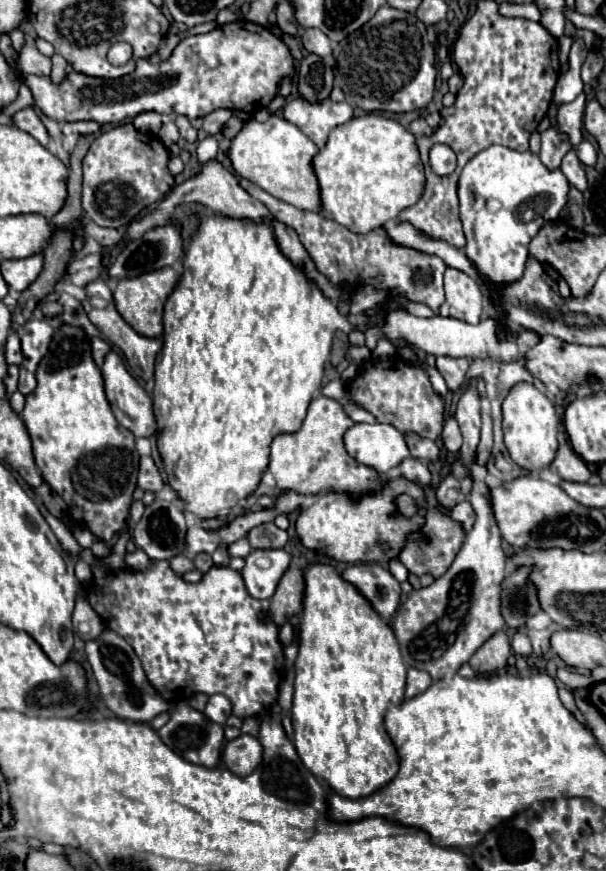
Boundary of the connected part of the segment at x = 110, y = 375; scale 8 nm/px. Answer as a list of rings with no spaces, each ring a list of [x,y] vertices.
[[[109,352],[105,356],[105,362],[101,366],[103,372],[103,380],[105,380],[105,392],[109,390],[109,404],[113,408],[113,414],[117,418],[117,422],[121,426],[125,426],[127,430],[131,430],[135,436],[151,436],[157,432],[155,426],[155,416],[153,416],[153,402],[147,396],[147,392],[139,386],[139,382],[127,372],[127,368],[123,368],[123,360],[117,352]]]

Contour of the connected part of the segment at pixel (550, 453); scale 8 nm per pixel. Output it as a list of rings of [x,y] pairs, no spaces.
[[[527,382],[515,384],[503,402],[505,446],[507,446],[513,462],[529,472],[545,470],[555,460],[559,424],[561,424],[561,420],[555,412],[553,402],[543,392],[539,392],[533,384],[527,384]]]

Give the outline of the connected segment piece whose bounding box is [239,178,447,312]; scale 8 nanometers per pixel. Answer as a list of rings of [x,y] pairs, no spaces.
[[[241,178],[239,184],[253,198],[261,200],[279,222],[291,226],[299,234],[305,250],[315,260],[315,266],[319,268],[319,272],[323,272],[337,286],[343,288],[347,284],[359,286],[359,284],[369,282],[369,284],[375,284],[377,288],[383,288],[389,292],[397,292],[397,294],[403,292],[409,300],[423,302],[435,312],[445,302],[443,274],[445,274],[447,266],[441,258],[427,256],[427,254],[415,252],[411,248],[395,248],[395,244],[391,244],[391,240],[387,240],[387,236],[383,236],[383,228],[373,230],[369,234],[355,234],[333,220],[325,220],[319,212],[305,212],[305,210],[299,210],[283,200],[273,198],[271,194],[267,194],[257,184],[253,184],[245,178]]]

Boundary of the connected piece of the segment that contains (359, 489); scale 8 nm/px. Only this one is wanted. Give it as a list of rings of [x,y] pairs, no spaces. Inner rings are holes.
[[[317,396],[307,410],[303,426],[297,434],[281,434],[271,444],[269,472],[275,476],[281,490],[291,490],[303,496],[317,496],[321,492],[343,492],[351,500],[359,500],[365,494],[379,492],[385,486],[385,478],[371,466],[359,464],[343,448],[343,434],[353,426],[343,406],[337,400]]]

